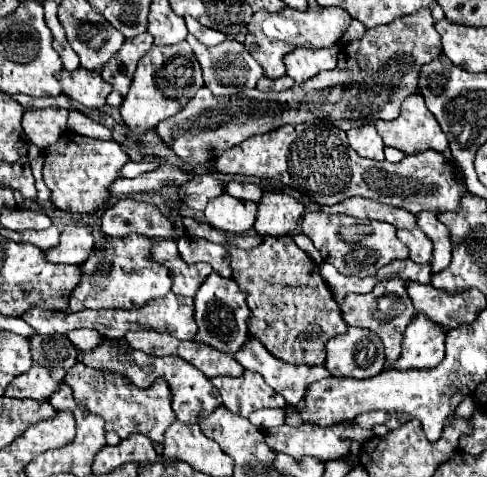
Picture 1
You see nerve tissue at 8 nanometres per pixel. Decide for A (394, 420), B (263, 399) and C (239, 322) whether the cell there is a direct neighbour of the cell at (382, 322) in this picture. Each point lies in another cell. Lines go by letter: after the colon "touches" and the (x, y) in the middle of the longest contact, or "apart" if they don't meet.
A: apart
B: apart
C: apart

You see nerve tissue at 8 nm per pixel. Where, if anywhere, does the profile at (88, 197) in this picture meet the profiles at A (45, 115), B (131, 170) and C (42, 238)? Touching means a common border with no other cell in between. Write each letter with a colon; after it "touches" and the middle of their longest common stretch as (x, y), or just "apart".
A: touches (56, 140)
B: touches (121, 167)
C: apart

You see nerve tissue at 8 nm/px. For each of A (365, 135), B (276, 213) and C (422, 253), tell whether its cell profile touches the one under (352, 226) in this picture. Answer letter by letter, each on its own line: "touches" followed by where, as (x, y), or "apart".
A: apart
B: touches (300, 222)
C: touches (403, 243)

